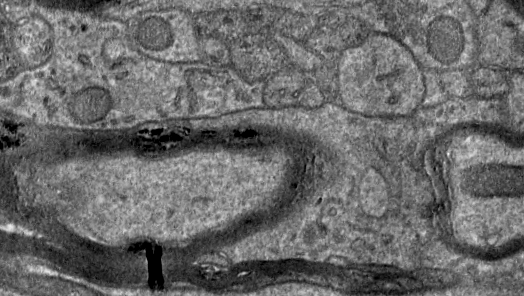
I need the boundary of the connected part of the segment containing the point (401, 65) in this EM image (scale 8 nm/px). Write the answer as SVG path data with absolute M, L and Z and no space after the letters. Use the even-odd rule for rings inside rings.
M371 33L360 45L346 47L337 64L337 101L347 110L364 116L411 116L425 95L422 67L397 39Z

